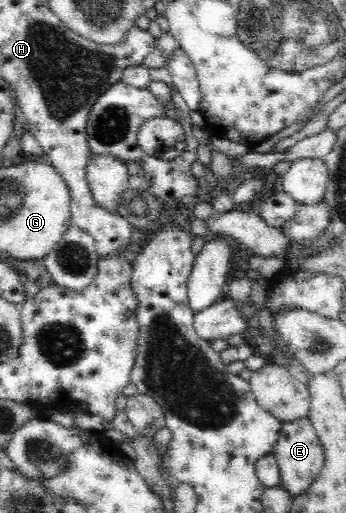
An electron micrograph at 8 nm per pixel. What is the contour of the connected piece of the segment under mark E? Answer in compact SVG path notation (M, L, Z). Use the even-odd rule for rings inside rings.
M308 417L296 419L294 422L284 422L272 453L279 466L279 486L293 497L306 492L321 473L324 449Z

